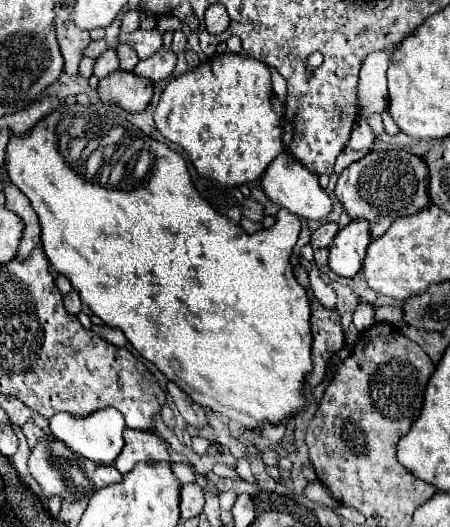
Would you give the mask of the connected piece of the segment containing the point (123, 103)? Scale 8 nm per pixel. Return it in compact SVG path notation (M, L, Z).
M113 71L99 81L99 97L107 105L117 105L125 111L145 111L153 97L153 83L131 71Z

